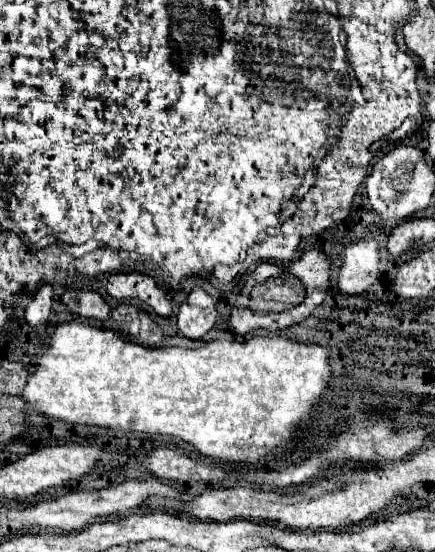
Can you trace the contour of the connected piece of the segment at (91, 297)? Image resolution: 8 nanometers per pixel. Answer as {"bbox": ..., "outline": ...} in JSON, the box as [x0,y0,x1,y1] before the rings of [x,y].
{"bbox":[74,292,110,320],"outline":[[[86,292],[84,298],[78,298],[74,300],[76,302],[76,314],[82,316],[82,318],[96,318],[96,320],[106,320],[106,316],[110,314],[110,308],[108,304],[104,304],[104,310],[100,308],[102,306],[102,296],[96,294],[96,292]]]}

